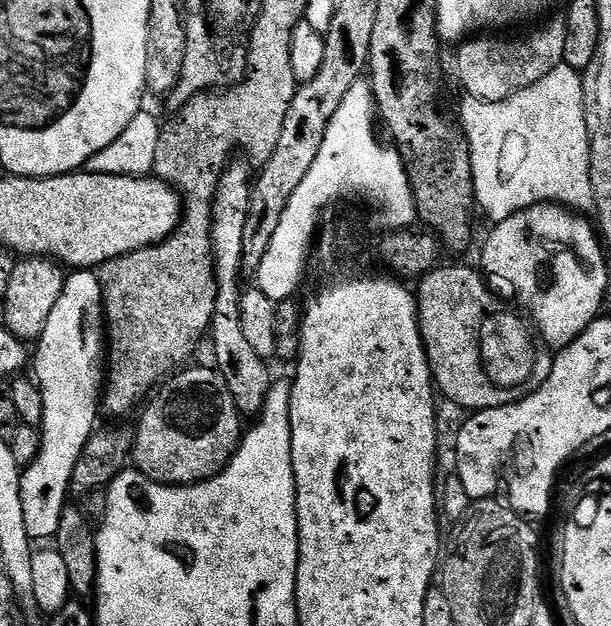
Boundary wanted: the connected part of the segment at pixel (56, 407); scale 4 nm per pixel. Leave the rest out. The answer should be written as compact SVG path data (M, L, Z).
M75 269L64 278L61 297L57 297L57 305L53 305L53 313L49 313L49 325L45 325L45 333L37 340L36 347L39 348L33 351L33 375L41 389L45 417L39 455L28 467L22 468L19 484L21 509L25 512L25 529L29 529L29 537L32 541L51 541L57 533L57 525L61 525L61 513L69 505L73 469L96 430L95 418L101 415L101 388L105 383L105 316L101 285L94 270Z

